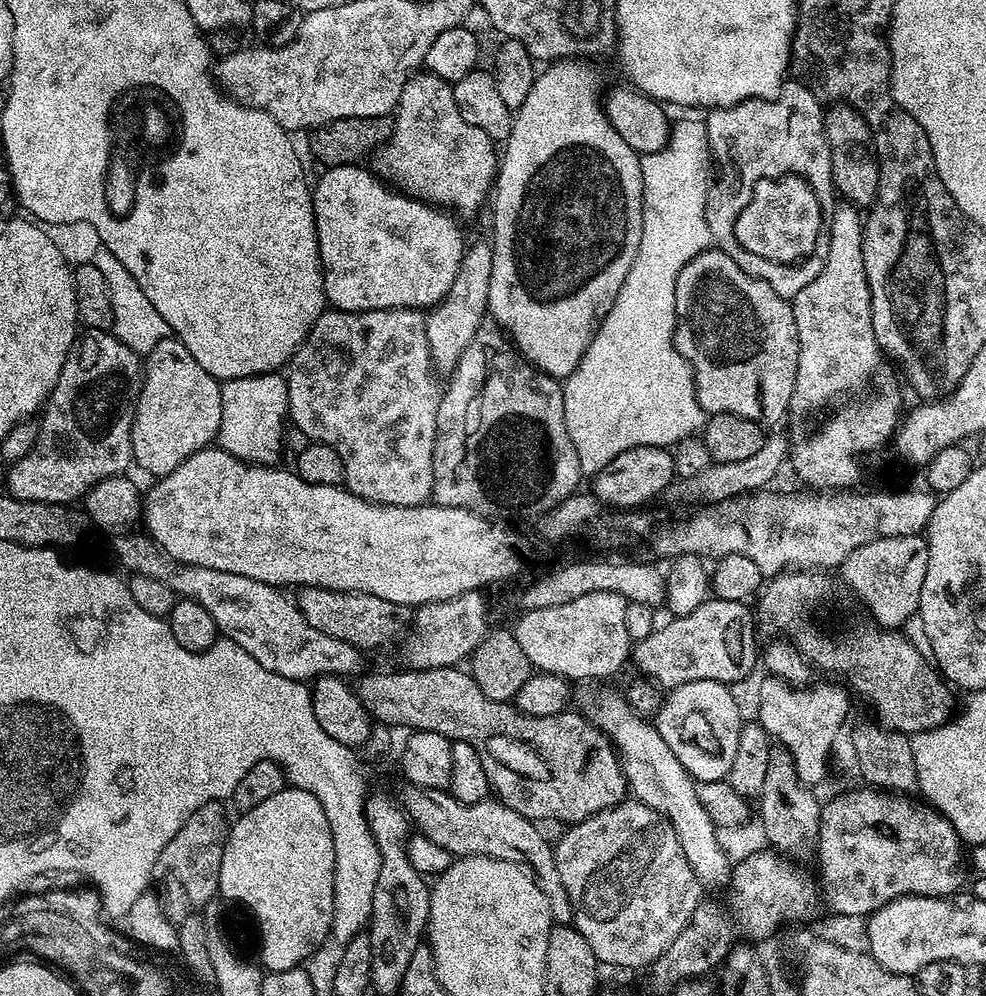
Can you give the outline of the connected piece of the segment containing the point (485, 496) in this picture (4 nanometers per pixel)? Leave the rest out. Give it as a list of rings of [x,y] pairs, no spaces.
[[[492,322],[480,325],[478,334],[470,338],[470,346],[462,350],[462,358],[458,358],[458,366],[452,373],[452,380],[443,389],[440,405],[438,406],[438,430],[434,442],[434,454],[432,465],[434,466],[434,482],[432,495],[435,503],[442,506],[454,506],[465,508],[471,512],[477,512],[479,516],[489,518],[508,518],[504,516],[537,516],[545,514],[557,508],[563,500],[577,491],[576,488],[582,479],[580,463],[578,462],[578,450],[574,450],[574,442],[570,442],[570,434],[566,430],[566,418],[564,417],[564,390],[561,381],[555,376],[546,376],[539,368],[528,363],[519,352],[516,351],[511,339],[503,328]]]

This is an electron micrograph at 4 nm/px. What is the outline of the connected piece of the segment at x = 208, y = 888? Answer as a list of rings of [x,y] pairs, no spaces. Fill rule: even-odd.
[[[218,800],[206,802],[206,806],[198,806],[198,810],[194,810],[194,814],[186,818],[182,830],[178,830],[178,834],[174,834],[170,842],[166,842],[158,858],[158,895],[164,912],[173,922],[185,920],[188,916],[199,913],[217,899],[220,891],[222,854],[228,841],[230,827],[229,809],[224,807],[225,805]]]

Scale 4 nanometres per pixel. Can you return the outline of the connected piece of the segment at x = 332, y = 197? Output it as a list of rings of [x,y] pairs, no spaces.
[[[359,163],[343,164],[333,168],[325,167],[320,181],[315,181],[312,193],[312,212],[316,216],[316,241],[320,251],[320,266],[324,274],[325,301],[337,312],[369,312],[383,308],[414,308],[428,310],[439,302],[450,290],[454,278],[458,274],[458,266],[464,257],[466,239],[460,233],[457,217],[449,214],[439,206],[433,206],[423,200],[409,196],[400,190],[393,190],[383,179],[377,178],[371,171],[363,172]]]

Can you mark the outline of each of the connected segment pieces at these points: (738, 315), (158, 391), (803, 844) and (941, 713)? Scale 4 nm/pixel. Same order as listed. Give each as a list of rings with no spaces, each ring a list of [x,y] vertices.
[[[712,246],[708,251],[700,252],[690,262],[686,262],[684,269],[678,274],[676,283],[676,329],[672,335],[672,340],[676,343],[678,354],[688,360],[688,365],[692,368],[692,377],[696,383],[696,397],[700,407],[705,413],[729,412],[738,414],[742,418],[750,418],[755,424],[769,426],[776,424],[784,415],[789,415],[792,407],[792,395],[794,394],[794,382],[798,374],[798,326],[794,322],[792,305],[783,296],[779,296],[773,288],[766,282],[746,274],[730,254],[720,251],[719,248]]]
[[[169,338],[158,342],[146,355],[142,364],[140,396],[136,399],[136,417],[132,423],[132,459],[135,467],[149,472],[152,478],[169,476],[175,468],[195,452],[209,447],[219,437],[222,426],[222,390],[221,381],[210,375],[186,350],[181,340]]]
[[[773,747],[770,754],[770,766],[766,766],[766,782],[762,785],[762,794],[758,797],[760,804],[760,824],[764,827],[764,836],[769,840],[771,847],[781,854],[792,854],[788,852],[811,853],[816,846],[818,830],[820,829],[821,801],[816,801],[816,796],[811,787],[803,784],[798,778],[798,770],[792,761],[792,755],[785,748]]]
[[[785,570],[771,577],[763,585],[754,604],[759,631],[763,635],[765,632],[768,638],[787,638],[817,669],[825,668],[828,672],[841,672],[842,675],[849,676],[849,680],[846,680],[847,687],[876,707],[875,719],[881,728],[915,734],[942,727],[951,721],[954,716],[953,689],[942,679],[933,661],[922,655],[907,640],[903,631],[881,628],[848,585],[837,577],[836,581],[832,576],[835,575],[828,570]]]

